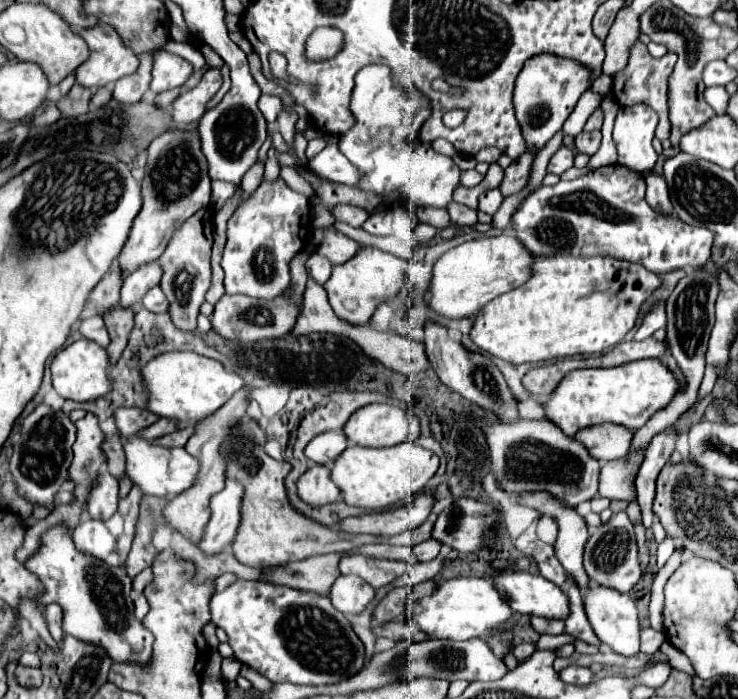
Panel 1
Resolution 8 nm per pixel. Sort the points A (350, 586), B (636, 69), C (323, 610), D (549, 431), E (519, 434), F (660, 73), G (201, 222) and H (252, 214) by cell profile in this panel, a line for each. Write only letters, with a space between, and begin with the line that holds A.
A
B F
C
D E
G
H

